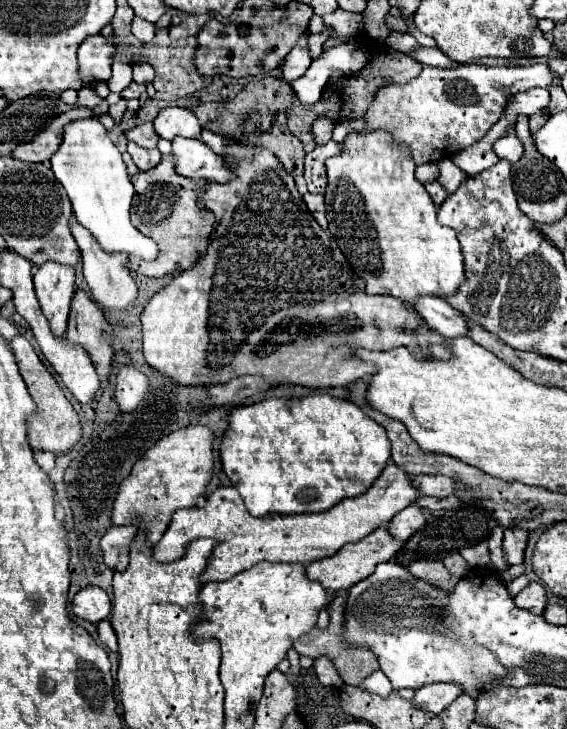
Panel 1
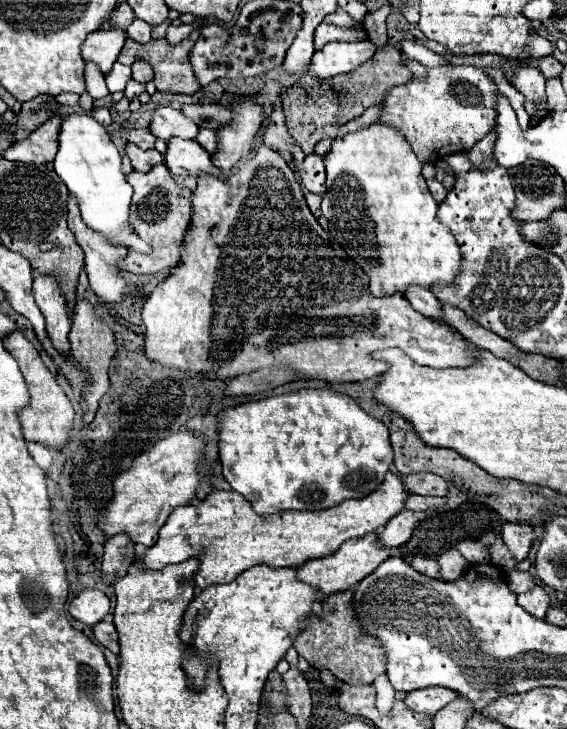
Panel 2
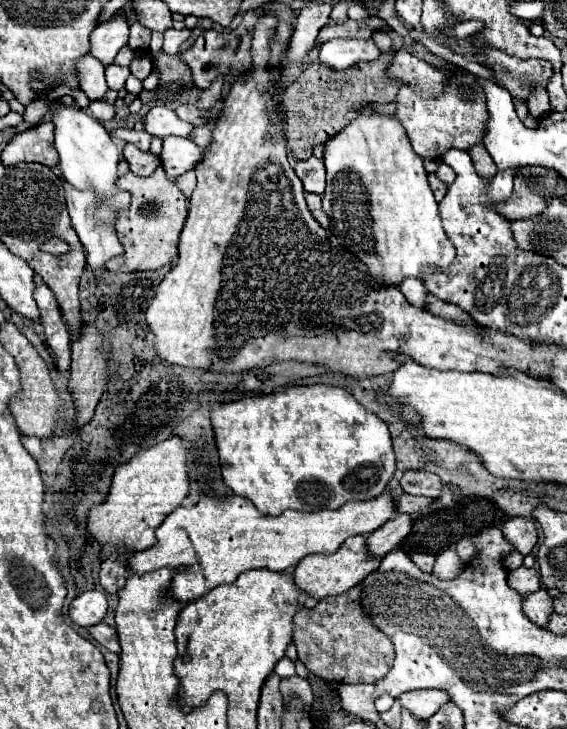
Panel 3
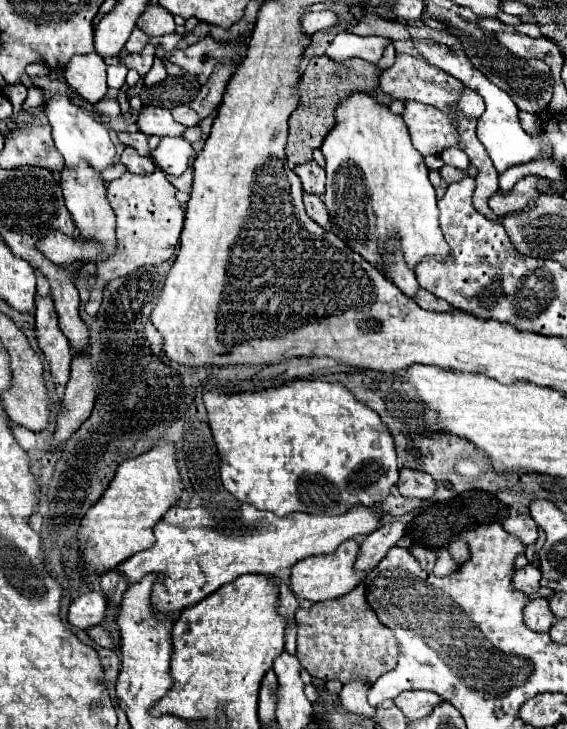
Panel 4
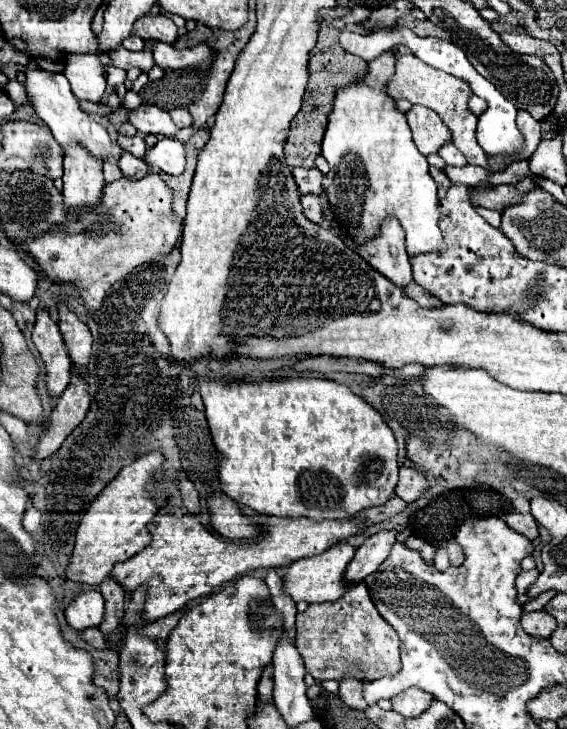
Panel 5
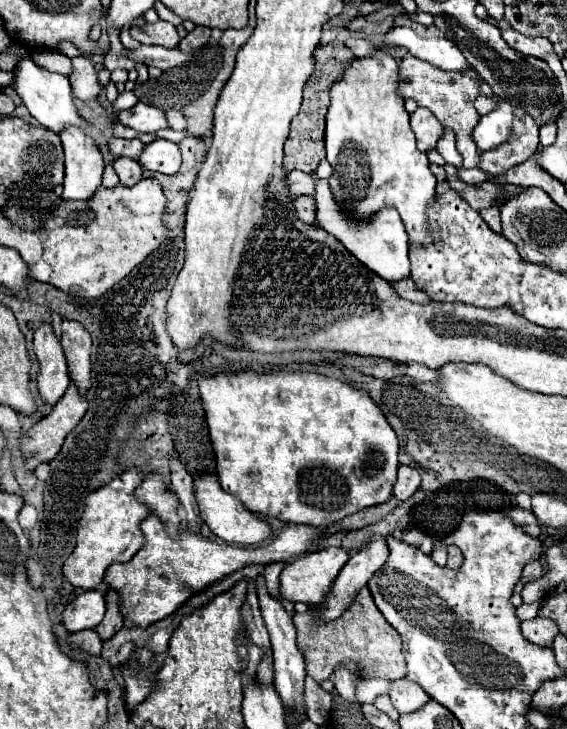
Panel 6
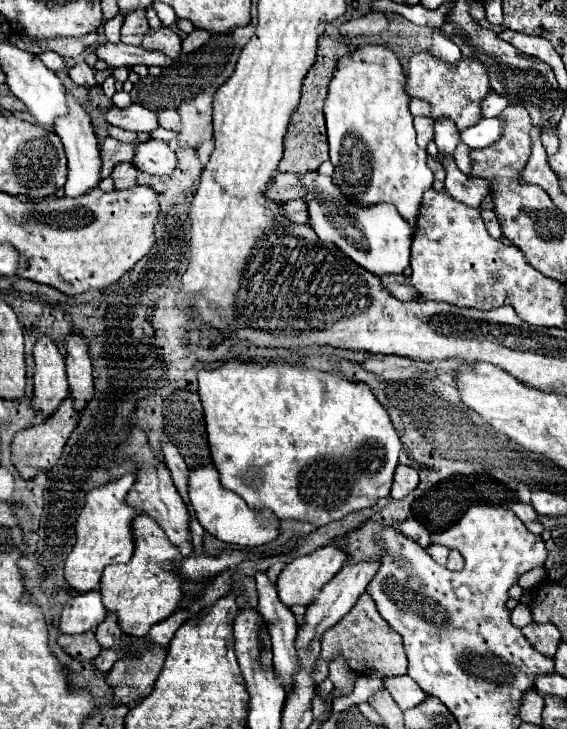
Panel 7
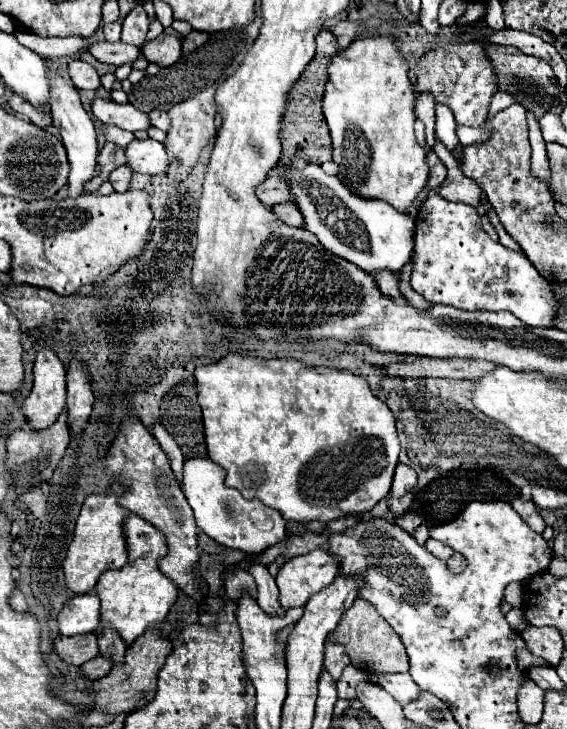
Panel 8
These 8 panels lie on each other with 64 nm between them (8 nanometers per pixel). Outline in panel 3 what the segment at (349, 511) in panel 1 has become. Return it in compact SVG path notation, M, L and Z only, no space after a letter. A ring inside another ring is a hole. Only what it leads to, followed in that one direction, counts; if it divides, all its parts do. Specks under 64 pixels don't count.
M390 486L376 498L364 502L346 502L338 510L296 512L286 510L280 516L266 516L242 496L204 496L190 508L176 508L160 528L156 528L158 544L132 556L130 570L144 574L164 566L188 566L186 572L174 576L170 592L182 602L196 600L208 590L234 582L242 572L252 568L268 568L282 572L296 566L308 554L334 554L350 536L370 534L398 512Z

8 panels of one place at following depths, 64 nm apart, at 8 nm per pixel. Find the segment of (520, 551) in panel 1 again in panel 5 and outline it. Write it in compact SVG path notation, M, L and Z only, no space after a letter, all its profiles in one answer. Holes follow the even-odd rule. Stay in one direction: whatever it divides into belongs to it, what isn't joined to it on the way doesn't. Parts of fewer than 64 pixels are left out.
M508 514L508 516L506 516L506 524L508 524L514 532L522 534L522 536L528 538L528 540L538 538L538 524L536 524L536 520L532 518L532 514Z

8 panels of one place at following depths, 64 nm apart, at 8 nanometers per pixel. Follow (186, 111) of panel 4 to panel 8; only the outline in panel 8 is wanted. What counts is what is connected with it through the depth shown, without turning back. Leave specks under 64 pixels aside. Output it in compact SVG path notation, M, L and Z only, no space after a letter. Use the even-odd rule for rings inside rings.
M152 110L150 120L152 120L152 126L156 126L160 130L168 130L172 126L172 120L170 120L168 112L164 112L164 110Z

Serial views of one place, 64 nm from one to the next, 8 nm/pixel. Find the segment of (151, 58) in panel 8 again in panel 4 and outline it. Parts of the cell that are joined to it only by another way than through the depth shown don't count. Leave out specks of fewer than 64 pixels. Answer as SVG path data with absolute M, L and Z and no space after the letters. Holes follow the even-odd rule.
M148 4L140 14L136 26L148 32L148 36L164 36L176 30L172 14L168 14L168 10L164 10L160 4Z

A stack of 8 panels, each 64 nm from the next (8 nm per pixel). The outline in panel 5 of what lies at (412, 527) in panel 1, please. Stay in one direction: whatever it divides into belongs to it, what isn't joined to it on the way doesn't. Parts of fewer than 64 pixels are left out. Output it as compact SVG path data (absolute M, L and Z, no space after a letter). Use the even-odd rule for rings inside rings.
M380 530L364 540L364 544L356 550L352 564L348 566L348 576L352 584L362 582L368 574L372 574L390 554L390 548L396 542L396 530Z

